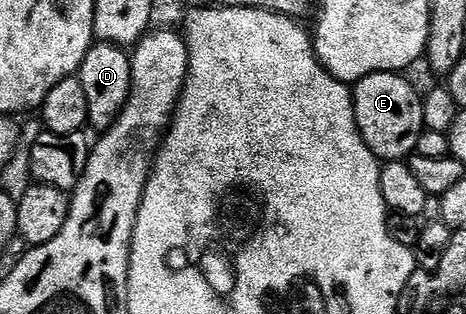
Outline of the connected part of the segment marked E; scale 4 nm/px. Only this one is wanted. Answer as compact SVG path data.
M376 71L373 75L364 76L354 87L356 124L366 145L381 161L407 160L416 150L418 137L426 129L421 92L416 92L404 78L400 73Z

